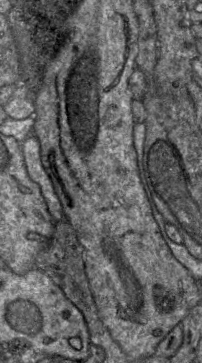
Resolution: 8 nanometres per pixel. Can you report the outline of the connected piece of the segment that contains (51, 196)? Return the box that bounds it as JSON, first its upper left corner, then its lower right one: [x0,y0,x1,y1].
[21,134,66,222]

